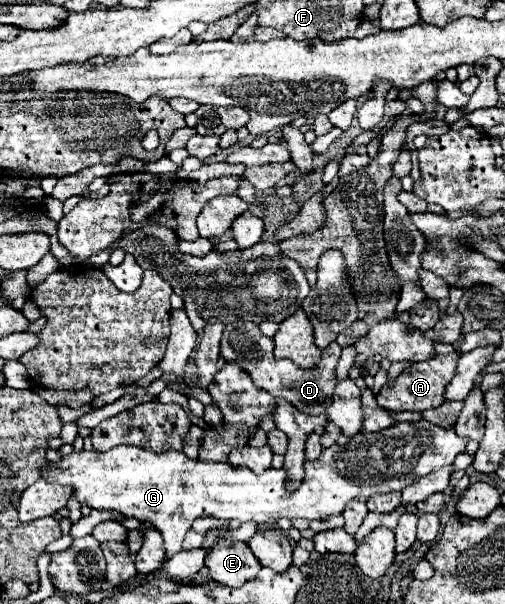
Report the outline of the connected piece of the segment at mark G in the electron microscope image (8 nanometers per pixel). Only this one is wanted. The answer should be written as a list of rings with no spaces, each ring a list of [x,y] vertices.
[[[421,420],[421,422],[417,422],[417,424],[407,424],[407,422],[401,422],[401,424],[397,424],[395,428],[387,428],[387,430],[383,430],[383,432],[379,432],[377,434],[377,438],[379,438],[379,442],[381,444],[365,444],[365,434],[363,432],[359,432],[357,436],[353,436],[347,444],[345,444],[345,448],[341,450],[341,446],[339,444],[335,444],[335,446],[331,446],[331,448],[327,448],[327,450],[323,450],[323,456],[319,458],[319,460],[309,460],[307,464],[305,464],[305,472],[307,472],[307,476],[305,476],[305,480],[303,480],[303,484],[299,486],[299,492],[293,492],[293,494],[289,494],[285,488],[283,488],[283,484],[285,484],[285,470],[281,468],[281,470],[273,470],[273,468],[269,468],[267,472],[263,472],[263,474],[255,474],[255,472],[251,472],[249,468],[233,468],[231,464],[217,464],[217,462],[201,462],[201,460],[191,460],[191,458],[187,458],[183,452],[175,452],[175,450],[169,450],[169,452],[161,452],[161,454],[157,454],[157,452],[151,452],[151,450],[145,450],[145,448],[137,448],[137,446],[119,446],[119,448],[111,448],[111,450],[107,450],[107,452],[95,452],[95,450],[91,450],[91,452],[87,452],[87,450],[81,450],[81,452],[71,452],[69,456],[61,456],[61,460],[59,462],[47,462],[45,466],[41,466],[41,476],[43,476],[43,480],[47,480],[47,482],[55,482],[55,484],[69,484],[71,488],[73,488],[73,496],[75,496],[75,500],[81,504],[81,506],[87,506],[87,508],[95,508],[95,510],[115,510],[115,512],[121,512],[125,518],[137,518],[137,520],[147,520],[147,522],[151,522],[155,528],[159,528],[159,532],[161,532],[161,536],[163,536],[163,540],[165,540],[165,550],[167,550],[167,554],[165,554],[165,558],[171,558],[173,554],[177,554],[177,552],[181,552],[181,544],[183,544],[183,536],[187,534],[187,530],[191,528],[191,524],[193,524],[193,520],[195,518],[203,518],[203,516],[213,516],[213,518],[221,518],[221,520],[239,520],[239,522],[255,522],[255,524],[263,524],[263,522],[267,522],[267,520],[279,520],[279,518],[307,518],[307,520],[323,520],[325,516],[333,516],[333,514],[341,514],[343,510],[345,510],[345,506],[347,506],[347,502],[351,502],[351,500],[361,500],[361,502],[367,502],[373,494],[387,494],[387,492],[401,492],[405,486],[409,486],[409,484],[413,484],[413,482],[417,482],[419,478],[423,478],[423,476],[427,476],[427,474],[431,474],[433,470],[437,470],[437,468],[441,468],[441,466],[447,466],[447,464],[453,464],[453,460],[455,460],[455,456],[457,454],[461,454],[463,450],[465,450],[465,444],[467,444],[467,440],[463,440],[463,438],[459,438],[459,436],[455,436],[455,430],[445,430],[445,428],[439,428],[439,426],[435,426],[435,424],[431,424],[431,422],[427,422],[427,420]]]

